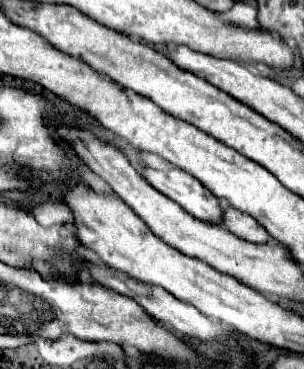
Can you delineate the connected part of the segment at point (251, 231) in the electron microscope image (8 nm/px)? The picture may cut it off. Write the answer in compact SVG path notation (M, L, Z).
M223 203L225 205L225 227L235 233L237 237L245 239L245 241L255 241L255 243L267 243L271 241L269 233L265 233L265 229L261 229L261 225L249 217L249 213L239 213L239 209L233 209L231 205Z

